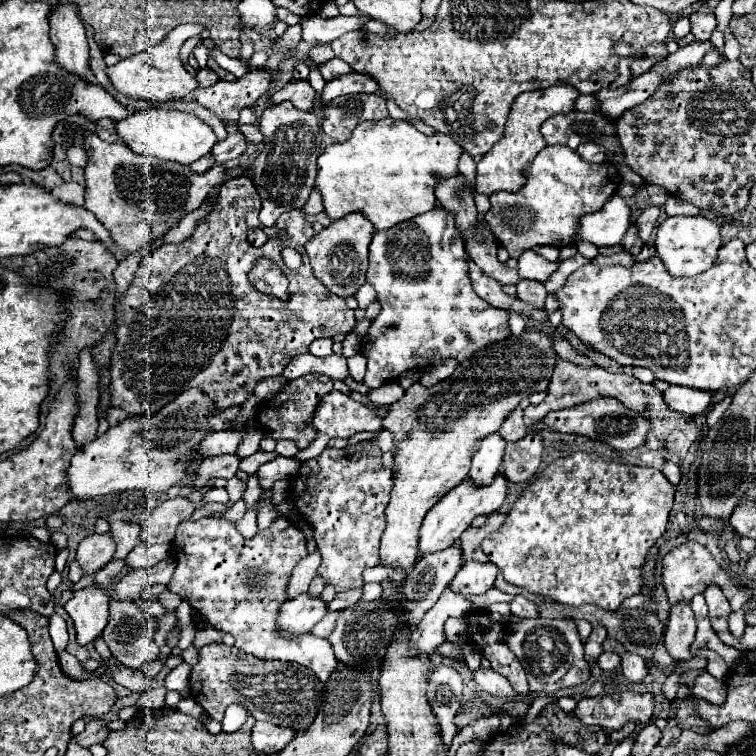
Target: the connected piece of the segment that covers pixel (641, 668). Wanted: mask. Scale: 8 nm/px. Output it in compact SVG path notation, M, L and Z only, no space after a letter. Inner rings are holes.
M627 651L621 655L621 673L631 683L641 683L647 677L647 665L639 655Z

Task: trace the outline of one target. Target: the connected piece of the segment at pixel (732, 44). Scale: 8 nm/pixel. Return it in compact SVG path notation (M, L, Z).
M727 29L725 31L725 57L727 59L739 59L739 43L737 43L737 39L735 39L735 35L731 33L731 29Z

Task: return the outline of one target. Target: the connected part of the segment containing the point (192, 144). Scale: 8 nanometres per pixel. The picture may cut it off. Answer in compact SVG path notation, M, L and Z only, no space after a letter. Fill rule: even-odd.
M157 107L137 111L137 113L125 117L123 121L117 121L115 129L125 139L127 147L131 151L141 153L141 155L155 155L159 159L177 161L183 165L191 165L199 157L207 155L213 149L213 145L217 143L213 129L207 123L203 123L199 117L179 113L179 111L165 111L165 109L157 109Z

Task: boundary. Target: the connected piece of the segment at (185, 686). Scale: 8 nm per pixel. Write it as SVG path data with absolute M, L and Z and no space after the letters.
M183 661L181 665L177 665L177 667L167 675L165 687L167 687L169 691L181 693L183 697L189 697L189 695L191 695L191 693L189 693L189 671L191 671L191 667Z

